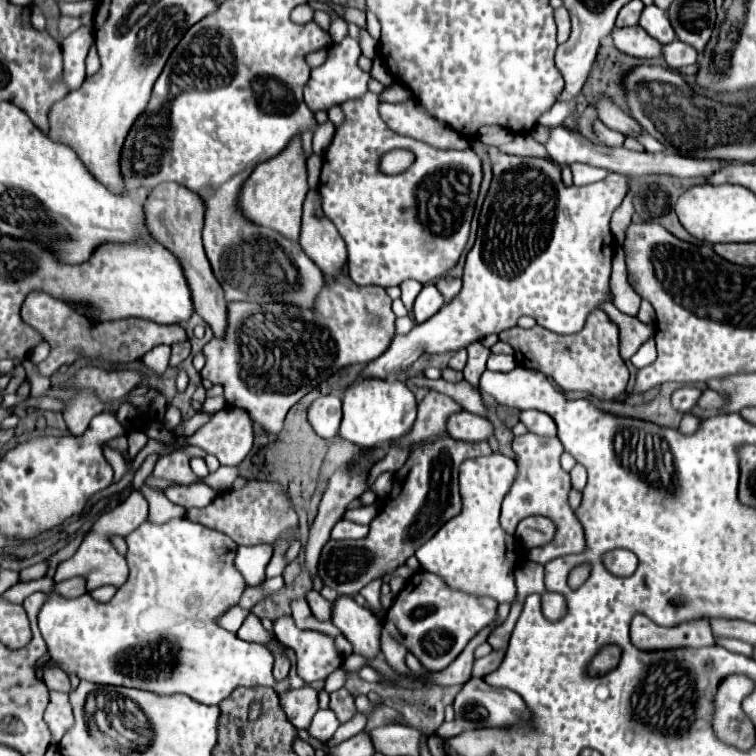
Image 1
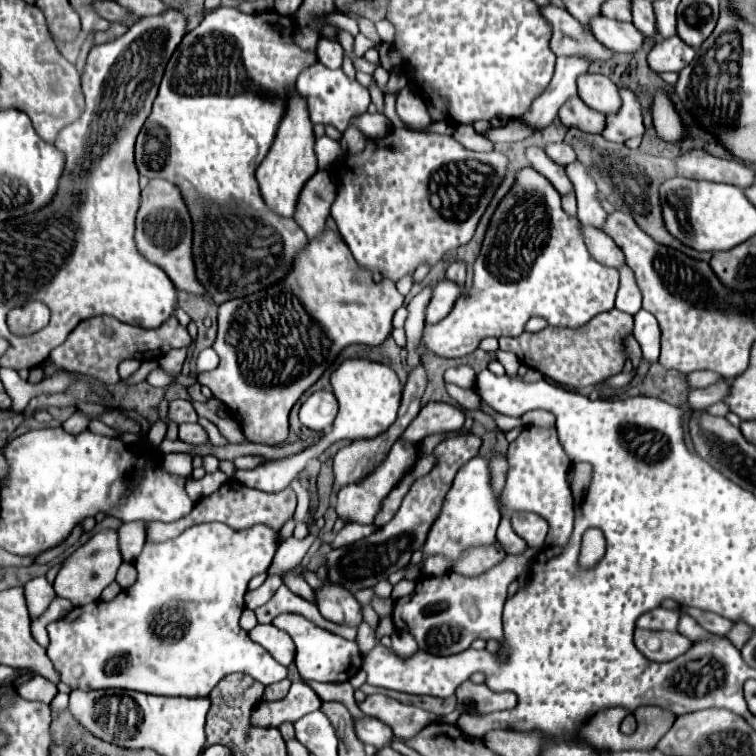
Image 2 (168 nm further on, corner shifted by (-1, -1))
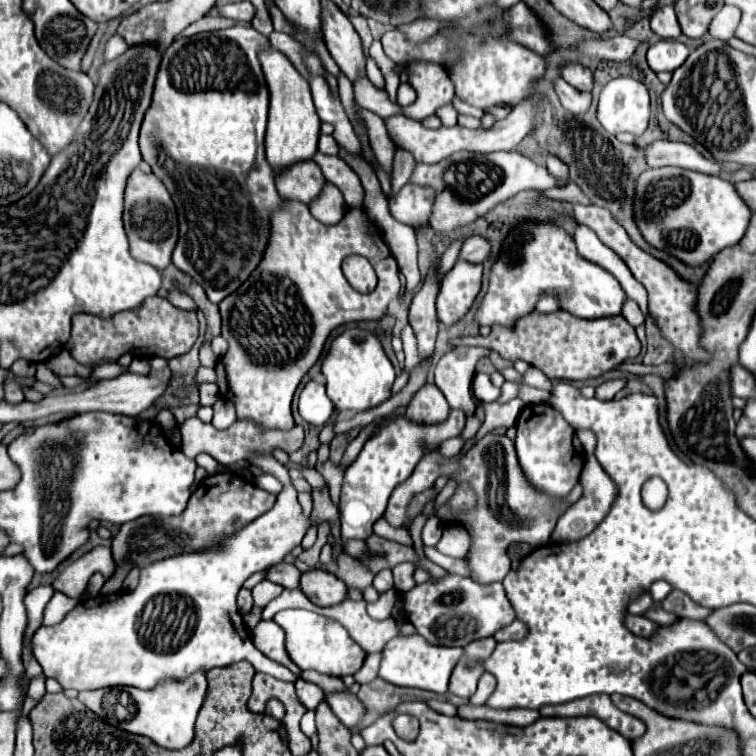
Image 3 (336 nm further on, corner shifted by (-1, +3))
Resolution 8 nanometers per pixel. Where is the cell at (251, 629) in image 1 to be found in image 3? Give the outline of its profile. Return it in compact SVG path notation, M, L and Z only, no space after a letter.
M260 621L254 629L252 629L252 643L270 659L278 661L280 665L286 665L297 678L300 678L300 668L288 657L286 647L284 647L284 631L280 625L276 625L274 621Z

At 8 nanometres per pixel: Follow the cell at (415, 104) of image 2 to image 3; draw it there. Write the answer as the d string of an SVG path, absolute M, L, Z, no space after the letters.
M400 83L396 99L398 99L398 105L412 105L416 101L416 91L408 83Z

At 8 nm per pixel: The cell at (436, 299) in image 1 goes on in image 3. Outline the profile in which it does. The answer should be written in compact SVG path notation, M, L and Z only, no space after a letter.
M456 261L452 271L444 275L440 293L436 297L438 319L444 325L452 325L466 315L480 291L480 279L482 265L470 265L466 261Z

